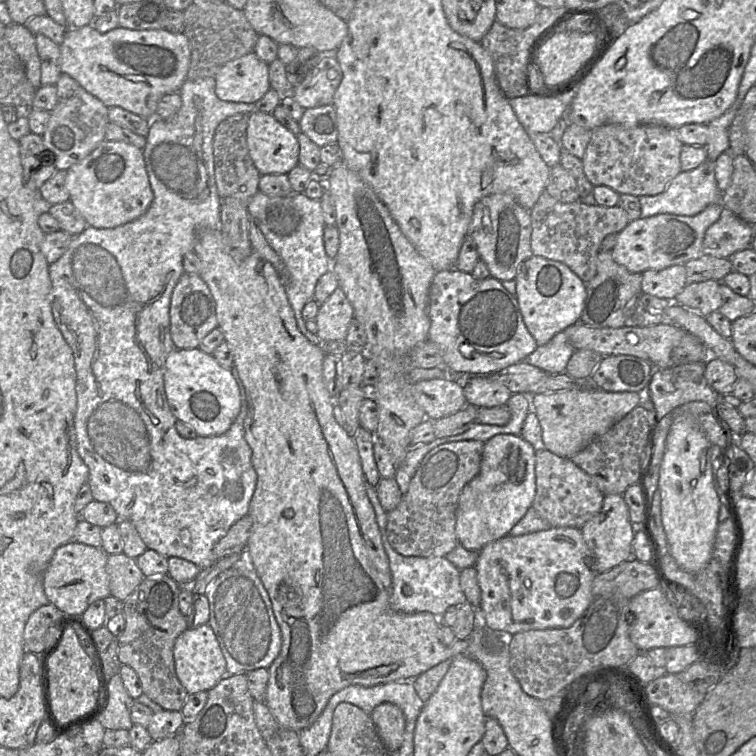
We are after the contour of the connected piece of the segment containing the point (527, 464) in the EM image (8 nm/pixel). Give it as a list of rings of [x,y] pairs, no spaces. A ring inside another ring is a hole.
[[[498,434],[484,443],[480,471],[476,477],[474,477],[470,482],[468,482],[464,486],[458,498],[455,532],[459,544],[461,544],[468,550],[480,551],[487,544],[495,540],[498,540],[506,535],[509,535],[510,530],[524,517],[527,510],[532,506],[536,494],[535,452],[536,451],[534,450],[533,446],[529,442],[527,442],[524,438],[522,438],[521,435]]]

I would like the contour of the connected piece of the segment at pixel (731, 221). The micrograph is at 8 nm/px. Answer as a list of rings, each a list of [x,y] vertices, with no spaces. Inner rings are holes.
[[[723,207],[719,219],[705,233],[703,254],[729,259],[734,253],[751,247],[754,228],[730,209]]]

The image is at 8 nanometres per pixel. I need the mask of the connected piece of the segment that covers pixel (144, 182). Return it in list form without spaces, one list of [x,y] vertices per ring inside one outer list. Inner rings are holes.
[[[104,140],[86,158],[68,169],[65,187],[69,200],[87,222],[87,227],[96,229],[115,228],[136,220],[148,210],[154,199],[143,150],[121,141]]]

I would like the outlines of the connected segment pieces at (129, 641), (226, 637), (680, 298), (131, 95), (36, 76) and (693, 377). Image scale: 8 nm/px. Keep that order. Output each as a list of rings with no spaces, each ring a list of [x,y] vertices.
[[[168,574],[145,577],[123,602],[125,628],[117,637],[118,659],[131,667],[141,682],[143,693],[164,710],[181,711],[189,693],[175,672],[174,644],[187,628],[187,618],[179,609],[179,584]]]
[[[246,557],[212,579],[204,595],[209,602],[208,624],[225,658],[226,675],[268,669],[280,653],[282,636],[268,592]]]
[[[716,280],[687,284],[673,302],[687,306],[706,317],[711,312],[718,311],[722,304],[720,284]]]
[[[92,25],[80,28],[72,27],[66,29],[63,42],[59,45],[59,48],[61,73],[71,76],[80,87],[99,99],[107,108],[113,106],[121,107],[148,120],[156,118],[157,104],[162,96],[172,92],[179,92],[182,84],[187,79],[190,66],[190,45],[187,37],[184,33],[172,33],[166,29],[131,30],[118,26],[106,33],[100,33]]]
[[[11,23],[5,27],[5,38],[24,64],[30,83],[41,86],[40,59],[35,45],[34,34],[24,25]]]
[[[692,362],[656,369],[645,396],[653,402],[657,424],[675,408],[692,401],[703,401],[715,408],[724,395],[719,395],[706,381],[705,362]]]

